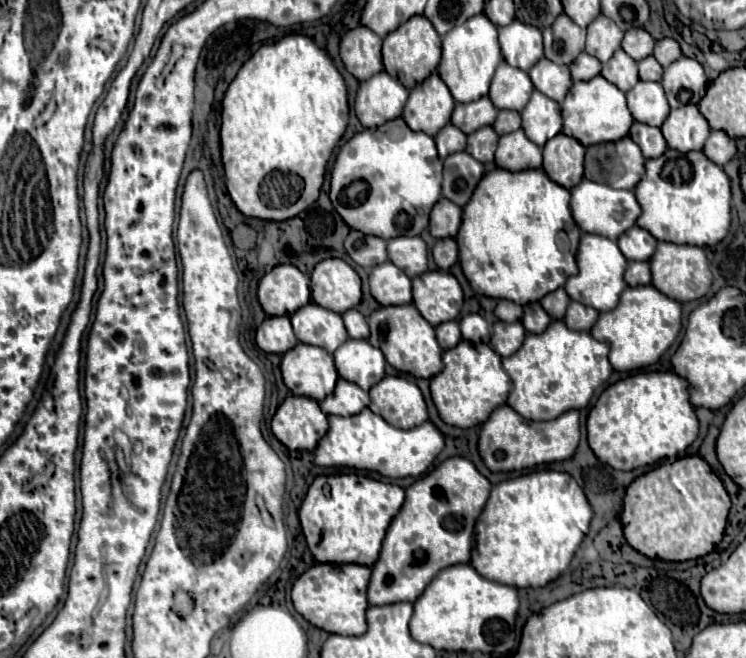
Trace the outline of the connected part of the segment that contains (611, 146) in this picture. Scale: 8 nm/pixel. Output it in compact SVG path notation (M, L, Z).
M630 136L618 142L596 144L586 148L584 178L592 182L634 190L642 174L644 174L644 156Z

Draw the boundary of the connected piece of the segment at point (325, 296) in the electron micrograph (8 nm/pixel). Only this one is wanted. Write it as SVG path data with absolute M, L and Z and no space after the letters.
M326 258L318 262L310 274L312 300L338 314L358 306L362 298L360 286L362 282L356 270L340 258Z

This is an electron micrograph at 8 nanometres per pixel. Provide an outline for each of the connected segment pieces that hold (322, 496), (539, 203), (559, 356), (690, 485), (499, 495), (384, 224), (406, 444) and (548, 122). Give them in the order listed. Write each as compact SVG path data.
M358 474L318 476L300 506L300 522L306 544L318 562L372 566L378 560L382 538L390 520L404 502L404 490L396 484Z
M492 170L482 178L474 198L464 206L462 226L456 242L460 250L460 266L474 292L490 298L506 298L518 304L530 304L544 298L548 292L564 286L564 282L578 274L576 250L580 242L580 228L570 214L570 192L552 182L544 170Z
M554 320L542 334L528 334L522 348L502 360L512 380L508 406L530 420L558 418L566 410L584 408L594 390L608 380L612 366L608 362L608 346L594 340L588 332L566 328L562 320Z
M684 456L674 464L662 464L642 476L638 476L626 490L622 524L628 544L648 558L684 562L710 554L722 540L726 518L730 510L730 496L722 480L710 470L710 466L700 456Z
M536 470L496 484L476 522L470 564L494 582L542 588L556 580L588 534L594 510L568 472Z
M402 118L390 120L380 128L368 128L350 138L332 168L332 190L330 200L344 222L364 234L390 240L396 236L418 236L428 226L432 206L442 196L442 162L436 152L434 138L422 132L412 132Z
M370 408L350 418L328 416L328 420L330 430L324 438L320 438L314 450L316 466L346 466L358 470L374 470L386 478L406 478L424 474L444 448L444 436L432 422L424 422L412 430L400 430L388 424L382 416L374 414Z
M534 90L530 102L520 114L522 114L522 130L540 148L546 144L546 140L550 140L562 130L558 102L554 102L552 98L544 96L538 90Z

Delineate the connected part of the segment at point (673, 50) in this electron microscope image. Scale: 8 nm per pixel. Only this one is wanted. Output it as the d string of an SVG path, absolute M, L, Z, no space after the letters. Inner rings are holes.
M662 38L662 40L656 42L656 48L654 48L652 56L660 62L662 68L666 68L666 66L670 66L674 60L678 60L682 56L682 50L680 50L680 46L678 46L676 40Z

